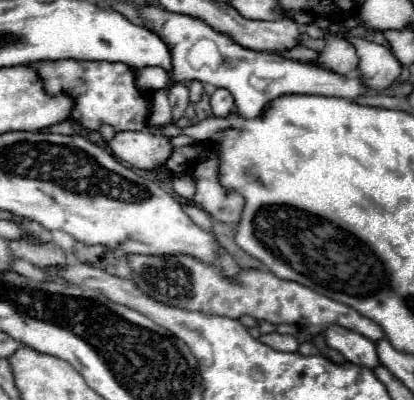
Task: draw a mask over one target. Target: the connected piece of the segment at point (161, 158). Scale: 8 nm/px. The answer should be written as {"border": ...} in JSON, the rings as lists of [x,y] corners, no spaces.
{"border":[[[94,131],[90,133],[90,139],[94,143],[106,145],[124,165],[142,171],[158,169],[158,165],[164,165],[174,151],[170,137],[154,135],[148,131],[122,131],[116,133],[110,143],[104,143],[102,137]]]}

